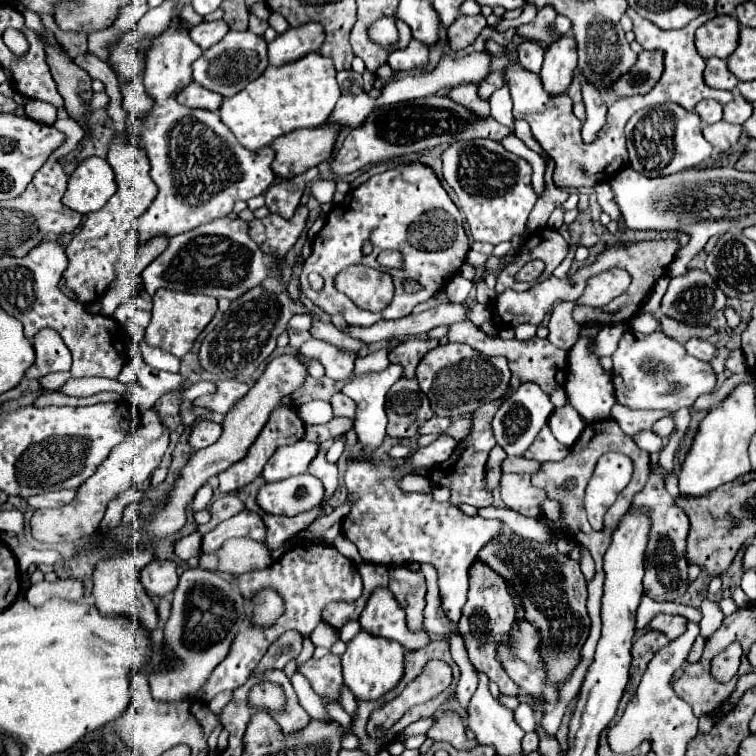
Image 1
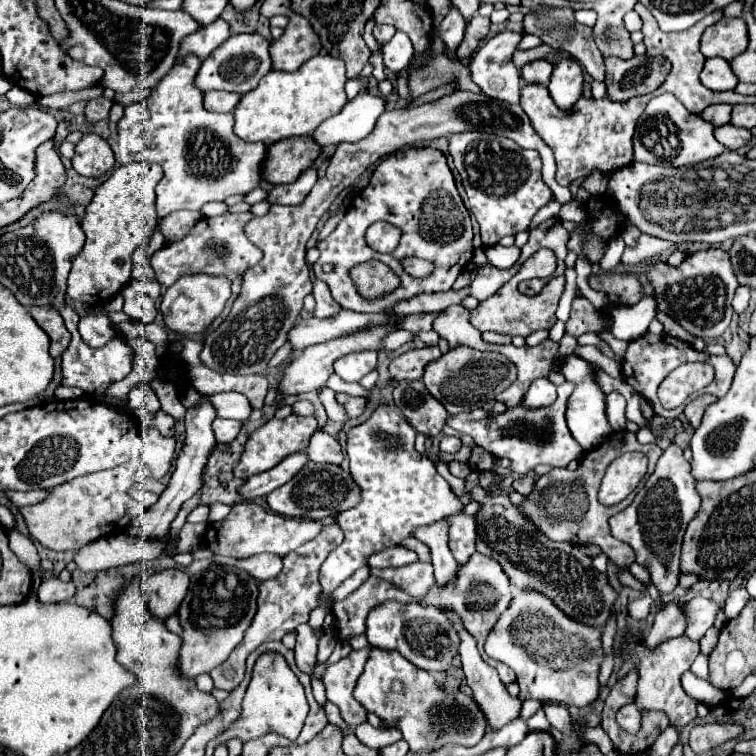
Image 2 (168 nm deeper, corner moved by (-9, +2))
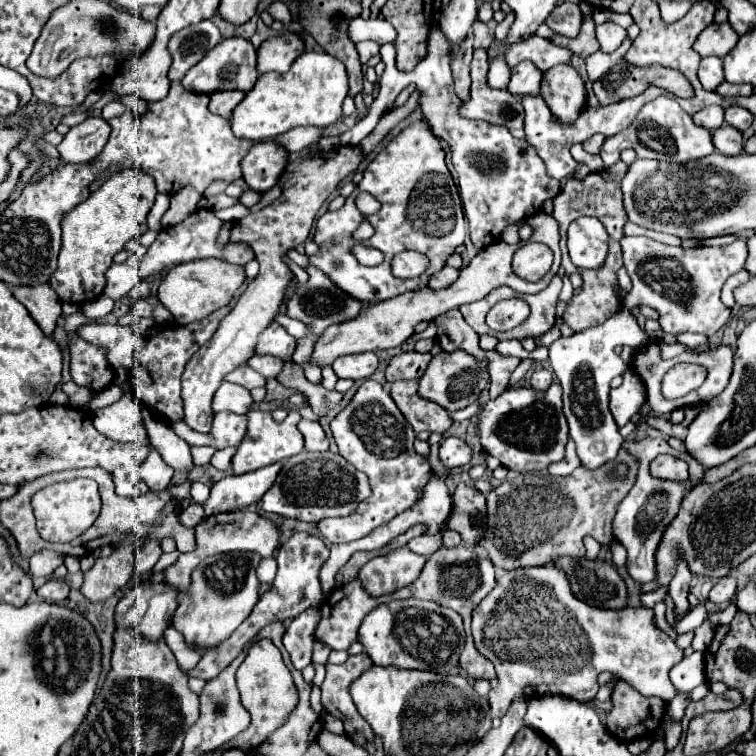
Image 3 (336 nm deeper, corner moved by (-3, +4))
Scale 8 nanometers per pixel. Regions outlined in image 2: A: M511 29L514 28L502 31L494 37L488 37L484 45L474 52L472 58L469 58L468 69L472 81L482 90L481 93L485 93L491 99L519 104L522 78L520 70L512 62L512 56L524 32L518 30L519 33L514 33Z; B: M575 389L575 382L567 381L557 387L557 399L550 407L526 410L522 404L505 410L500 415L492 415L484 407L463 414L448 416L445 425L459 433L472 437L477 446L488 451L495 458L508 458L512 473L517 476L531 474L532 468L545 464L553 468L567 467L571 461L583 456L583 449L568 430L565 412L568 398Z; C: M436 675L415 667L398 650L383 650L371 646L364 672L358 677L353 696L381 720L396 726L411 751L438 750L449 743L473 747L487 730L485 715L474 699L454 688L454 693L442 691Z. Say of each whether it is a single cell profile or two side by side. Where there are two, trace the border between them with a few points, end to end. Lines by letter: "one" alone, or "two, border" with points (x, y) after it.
A: one
B: one
C: one

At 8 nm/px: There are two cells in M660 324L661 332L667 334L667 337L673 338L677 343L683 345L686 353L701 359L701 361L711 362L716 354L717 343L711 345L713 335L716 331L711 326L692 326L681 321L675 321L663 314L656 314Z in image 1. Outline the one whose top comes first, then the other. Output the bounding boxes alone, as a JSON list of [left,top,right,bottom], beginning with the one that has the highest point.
[[656,314,716,346],[684,339,717,362]]

